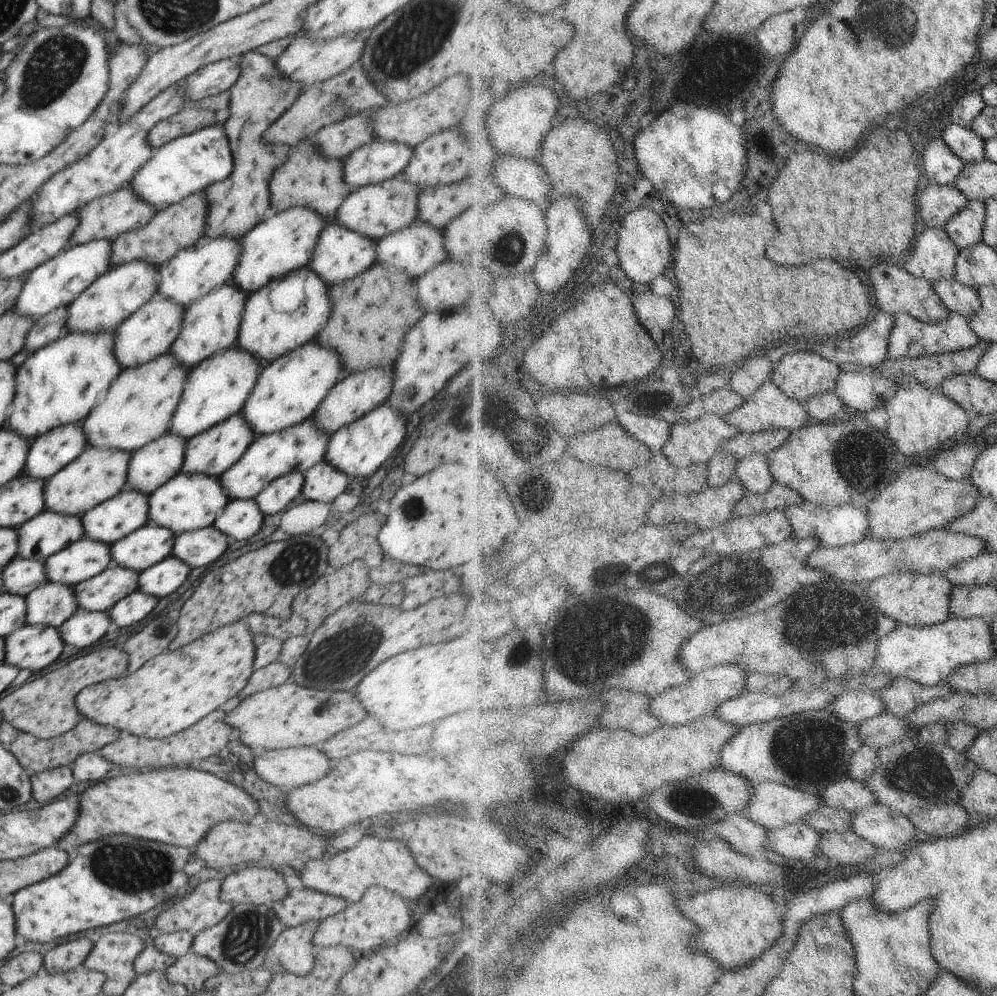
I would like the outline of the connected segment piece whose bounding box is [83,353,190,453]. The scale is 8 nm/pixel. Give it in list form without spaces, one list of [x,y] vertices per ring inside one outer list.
[[[165,353],[138,368],[124,370],[112,384],[106,400],[100,406],[96,406],[84,420],[83,429],[86,430],[88,446],[133,453],[165,435],[176,412],[176,404],[180,402],[189,370],[170,353]]]

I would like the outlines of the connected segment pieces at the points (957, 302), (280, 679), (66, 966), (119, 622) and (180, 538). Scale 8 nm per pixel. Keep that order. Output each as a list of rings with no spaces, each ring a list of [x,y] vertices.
[[[955,279],[936,281],[935,290],[949,312],[962,313],[968,319],[979,312],[981,301],[978,290]]]
[[[279,660],[271,662],[260,670],[253,671],[246,686],[238,694],[240,700],[247,696],[272,687],[280,686],[291,681],[292,668],[282,664]]]
[[[76,938],[54,946],[44,956],[44,969],[51,974],[64,973],[80,967],[92,952],[94,944],[89,938]]]
[[[140,590],[130,593],[108,611],[113,628],[126,628],[142,622],[156,608],[158,602],[158,598]]]
[[[213,524],[201,529],[180,533],[174,538],[172,556],[183,560],[191,569],[202,568],[218,560],[229,538]]]

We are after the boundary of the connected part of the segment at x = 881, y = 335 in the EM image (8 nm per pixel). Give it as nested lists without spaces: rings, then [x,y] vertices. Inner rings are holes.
[[[881,310],[870,321],[868,328],[862,330],[862,334],[843,342],[837,350],[838,362],[852,362],[860,369],[878,371],[882,362],[889,363],[889,347],[896,324],[896,314]]]

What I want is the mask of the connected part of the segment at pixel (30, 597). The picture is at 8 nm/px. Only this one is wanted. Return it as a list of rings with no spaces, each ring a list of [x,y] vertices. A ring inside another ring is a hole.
[[[46,581],[25,596],[27,622],[58,628],[80,608],[74,588]]]

